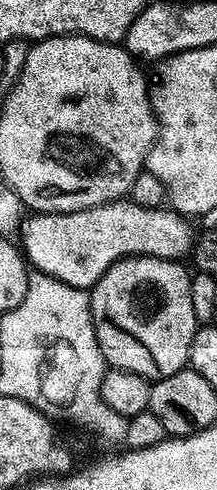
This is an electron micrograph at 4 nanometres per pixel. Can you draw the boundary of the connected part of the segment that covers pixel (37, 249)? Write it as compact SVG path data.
M120 199L72 213L35 213L28 216L21 225L21 247L26 260L38 272L48 273L50 277L69 283L71 287L90 290L91 286L99 282L101 275L105 275L109 266L123 257L160 257L170 261L183 259L193 249L191 225L187 221L190 220L184 214L176 213L170 207L151 209L130 199Z

